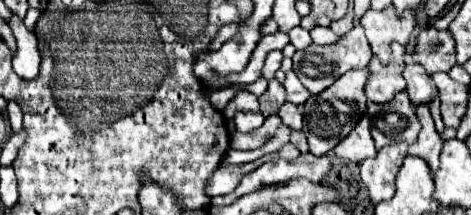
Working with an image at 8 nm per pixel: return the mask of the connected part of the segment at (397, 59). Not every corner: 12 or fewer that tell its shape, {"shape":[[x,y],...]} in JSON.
{"shape":[[392,46],[390,64],[370,60],[366,96],[390,102],[406,88],[404,46]]}

